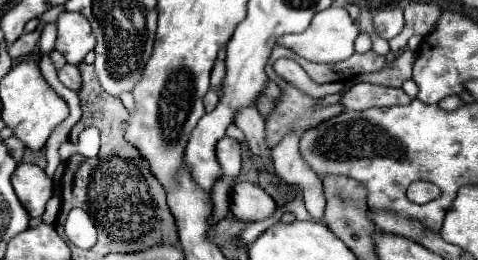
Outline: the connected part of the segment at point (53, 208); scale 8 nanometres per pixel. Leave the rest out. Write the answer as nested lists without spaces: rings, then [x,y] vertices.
[[[53,195],[51,199],[49,199],[49,203],[47,203],[47,211],[45,211],[45,215],[41,217],[45,223],[49,223],[49,225],[53,225],[55,223],[55,219],[57,219],[57,213],[59,213],[59,207],[61,207],[61,199],[57,197],[57,195]]]

